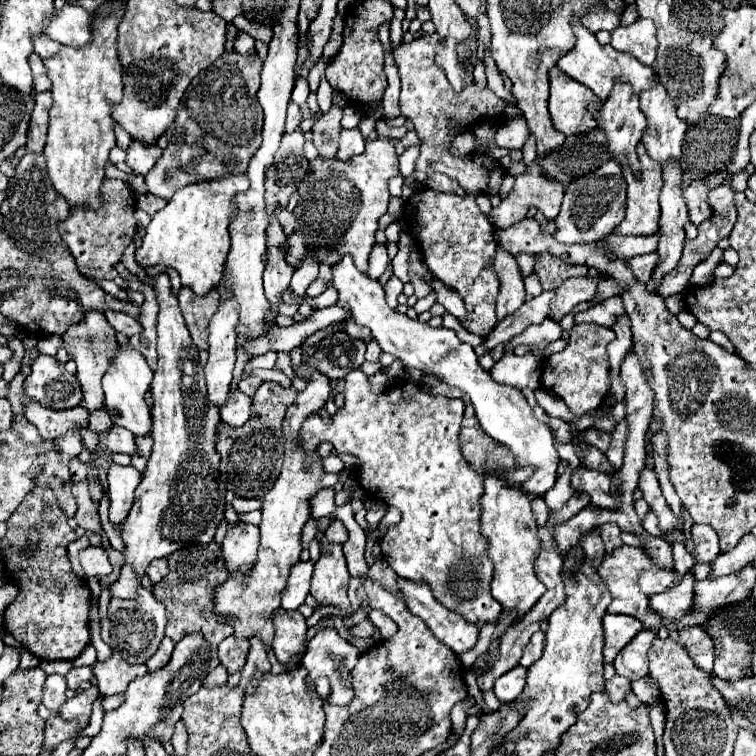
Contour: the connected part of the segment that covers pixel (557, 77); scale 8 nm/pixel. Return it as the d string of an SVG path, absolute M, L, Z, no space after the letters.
M558 66L550 70L550 114L558 132L564 136L592 132L596 120L588 110L590 104L598 108L602 100L598 100L584 84L570 80L570 76L566 76Z

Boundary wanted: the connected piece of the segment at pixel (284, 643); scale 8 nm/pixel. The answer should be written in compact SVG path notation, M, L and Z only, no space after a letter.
M278 610L272 616L274 620L274 640L272 640L272 650L278 658L278 662L282 664L290 664L294 656L298 656L304 650L304 638L306 638L306 620L304 616L294 610L294 612L286 612L286 610Z

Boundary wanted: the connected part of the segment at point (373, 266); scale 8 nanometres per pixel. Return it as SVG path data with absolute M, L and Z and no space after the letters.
M374 244L372 252L370 252L370 262L368 262L368 276L372 280L378 280L382 276L382 272L386 270L390 258L386 254L386 244Z

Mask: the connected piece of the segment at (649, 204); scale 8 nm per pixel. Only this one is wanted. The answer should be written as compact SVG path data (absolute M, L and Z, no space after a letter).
M638 146L640 156L640 180L624 168L628 184L626 218L614 230L622 236L650 236L658 232L658 196L662 190L662 168L646 154L644 146Z

